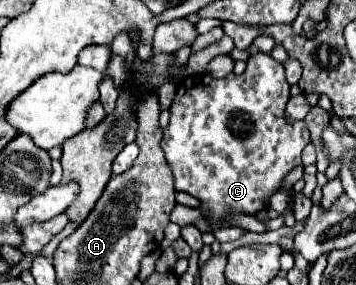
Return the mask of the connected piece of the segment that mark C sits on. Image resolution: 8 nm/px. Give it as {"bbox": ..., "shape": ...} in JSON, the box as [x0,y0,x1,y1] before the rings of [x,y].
{"bbox":[162,54,310,228],"shape":[[[252,54],[246,62],[246,70],[238,76],[238,74],[228,74],[226,78],[212,78],[210,74],[196,74],[196,76],[188,76],[184,78],[180,84],[178,84],[178,90],[176,90],[176,98],[170,106],[170,124],[168,128],[164,130],[164,138],[162,138],[162,150],[166,154],[166,160],[168,160],[168,166],[174,174],[174,186],[176,190],[182,190],[182,192],[188,192],[196,198],[200,198],[200,208],[206,212],[208,220],[210,220],[210,226],[212,228],[220,228],[224,218],[230,214],[230,212],[246,212],[246,214],[256,214],[260,210],[264,210],[268,206],[268,200],[270,196],[280,188],[280,182],[282,178],[286,176],[288,170],[292,170],[294,166],[300,164],[300,156],[302,156],[302,150],[304,146],[310,142],[310,134],[308,134],[308,128],[306,124],[300,120],[300,122],[294,122],[294,124],[288,124],[286,118],[284,118],[284,108],[286,108],[286,102],[290,98],[290,84],[286,82],[286,76],[284,76],[284,66],[278,64],[270,54]]]}

